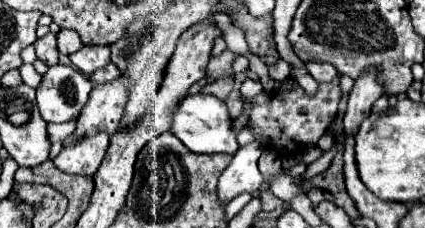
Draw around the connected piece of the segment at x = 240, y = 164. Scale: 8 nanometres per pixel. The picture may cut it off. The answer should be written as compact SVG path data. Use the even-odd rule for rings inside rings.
M251 141L239 147L233 161L219 177L217 191L221 203L229 203L233 197L237 197L243 191L253 193L263 183L263 177L257 169L257 159L261 157L261 151L263 147L259 141Z

